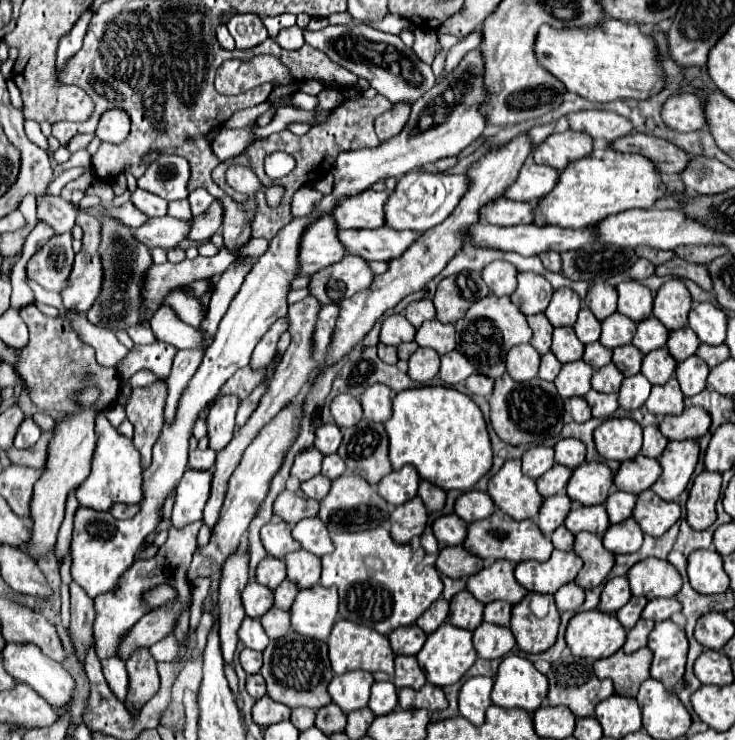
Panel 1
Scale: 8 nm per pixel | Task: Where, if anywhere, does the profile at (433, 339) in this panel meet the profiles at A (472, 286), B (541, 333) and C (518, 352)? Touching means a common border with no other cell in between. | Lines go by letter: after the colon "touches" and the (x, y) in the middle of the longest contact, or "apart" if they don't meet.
A: touches (444, 322)
B: apart
C: apart

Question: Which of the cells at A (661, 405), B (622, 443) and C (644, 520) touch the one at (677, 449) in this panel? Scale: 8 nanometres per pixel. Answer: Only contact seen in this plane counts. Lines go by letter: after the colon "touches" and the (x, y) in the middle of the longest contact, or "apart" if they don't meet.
A: apart
B: apart
C: touches (661, 497)

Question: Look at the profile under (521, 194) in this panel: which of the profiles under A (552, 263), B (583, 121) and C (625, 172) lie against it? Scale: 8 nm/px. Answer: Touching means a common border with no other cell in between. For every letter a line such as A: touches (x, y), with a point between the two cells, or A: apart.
A: apart
B: apart
C: touches (551, 189)

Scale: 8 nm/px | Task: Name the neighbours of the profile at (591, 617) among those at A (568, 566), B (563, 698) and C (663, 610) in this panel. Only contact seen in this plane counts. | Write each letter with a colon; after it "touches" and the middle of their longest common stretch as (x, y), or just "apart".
A: apart
B: touches (584, 657)
C: apart

